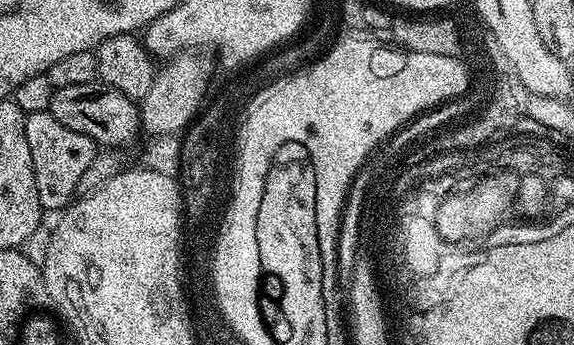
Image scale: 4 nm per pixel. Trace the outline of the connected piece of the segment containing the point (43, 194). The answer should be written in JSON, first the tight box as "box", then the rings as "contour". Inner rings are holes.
{"box":[25,111,97,210],"contour":[[[49,111],[26,114],[25,140],[29,142],[29,155],[33,155],[33,175],[37,183],[37,195],[44,210],[66,209],[76,200],[81,175],[97,152],[95,142],[81,131],[69,131],[65,123],[57,123],[57,119]]]}

